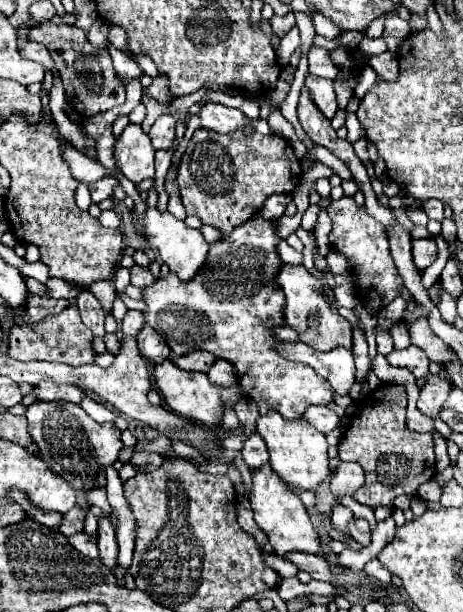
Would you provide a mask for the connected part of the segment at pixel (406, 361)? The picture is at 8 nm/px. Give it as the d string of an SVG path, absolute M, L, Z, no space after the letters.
M410 345L402 351L392 351L390 355L386 355L388 363L392 367L406 367L410 369L416 377L428 375L428 357L424 357L424 353L420 353L420 349L416 349L416 345Z

